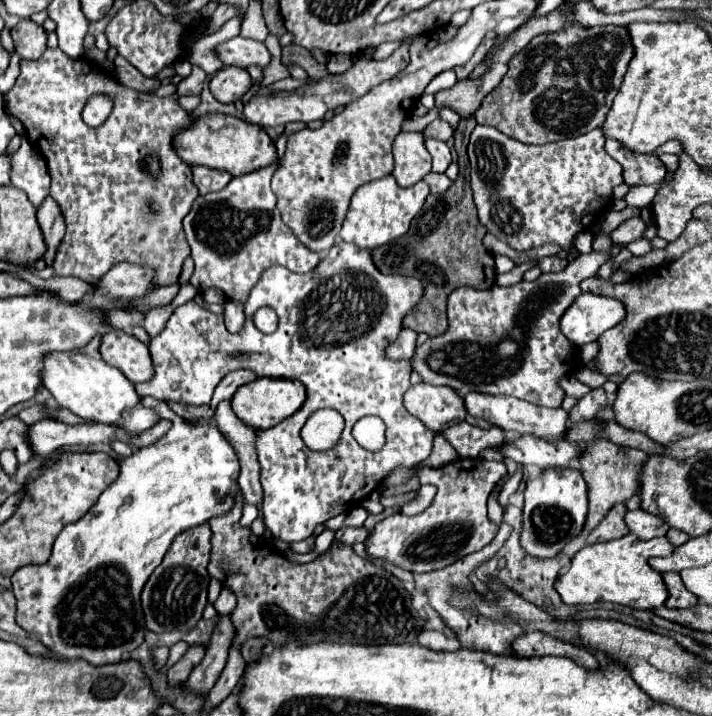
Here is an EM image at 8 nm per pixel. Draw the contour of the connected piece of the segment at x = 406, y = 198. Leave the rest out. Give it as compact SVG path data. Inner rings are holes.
M392 175L376 179L372 183L364 183L352 197L350 211L346 215L346 221L342 223L340 237L346 243L354 243L360 249L376 249L380 245L396 241L410 229L410 223L414 215L422 209L428 193L430 187L424 181L404 189L396 183Z

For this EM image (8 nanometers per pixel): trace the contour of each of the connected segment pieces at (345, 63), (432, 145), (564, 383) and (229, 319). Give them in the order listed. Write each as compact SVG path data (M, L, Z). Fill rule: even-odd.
M331 55L327 63L329 74L340 74L348 70L353 65L353 57L349 55Z
M424 137L424 145L432 155L432 169L440 171L440 173L446 171L446 167L450 165L450 159L452 159L448 145L444 141L434 141L434 139L428 139L428 137Z
M565 376L563 377L560 382L560 386L565 391L565 394L567 396L573 397L573 398L581 398L586 393L590 392L591 388L587 385L579 382L575 377L573 376Z
M228 301L226 307L224 307L224 319L226 319L226 327L234 333L238 331L244 321L246 321L246 315L244 315L244 305L242 303L234 303L234 301Z

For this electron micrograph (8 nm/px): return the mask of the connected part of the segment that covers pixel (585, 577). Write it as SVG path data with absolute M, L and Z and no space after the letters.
M632 533L614 541L586 545L572 557L570 569L556 579L554 589L560 593L562 601L568 605L612 601L620 605L630 605L634 609L656 609L664 605L668 593L660 573L648 565L648 559L668 557L672 551L674 551L674 545L668 541L668 537L642 541Z

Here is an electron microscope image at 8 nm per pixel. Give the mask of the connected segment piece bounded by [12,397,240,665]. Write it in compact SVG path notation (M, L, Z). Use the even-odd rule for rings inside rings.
M143 397L141 404L154 409L162 419L172 421L172 431L156 445L120 459L120 477L108 487L92 511L62 529L54 543L54 553L44 565L24 565L12 575L12 591L18 599L18 625L28 633L38 633L42 643L64 659L86 659L92 665L122 661L134 651L146 633L140 593L152 571L160 565L176 535L190 527L208 523L212 517L228 515L240 493L240 461L232 443L214 423L192 425L178 417L164 401Z

